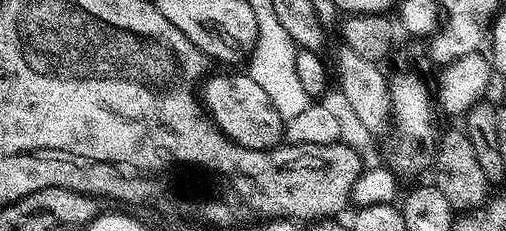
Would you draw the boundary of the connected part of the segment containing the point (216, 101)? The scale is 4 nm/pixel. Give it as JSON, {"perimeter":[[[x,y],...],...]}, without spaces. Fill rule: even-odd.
{"perimeter":[[[250,73],[243,75],[215,75],[212,79],[204,78],[202,106],[211,123],[221,134],[245,149],[269,149],[278,147],[285,135],[285,120],[273,109],[273,101],[253,81]]]}

